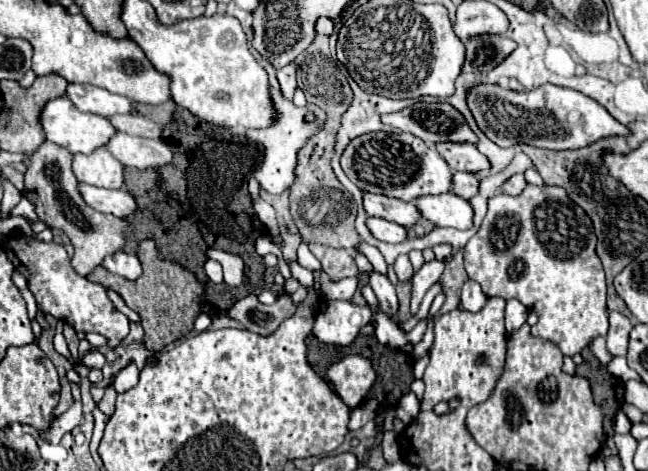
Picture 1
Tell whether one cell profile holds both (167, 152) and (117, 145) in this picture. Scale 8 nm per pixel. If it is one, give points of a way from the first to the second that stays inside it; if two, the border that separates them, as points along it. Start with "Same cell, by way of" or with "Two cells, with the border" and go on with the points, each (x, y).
Same cell, by way of (143, 154)

